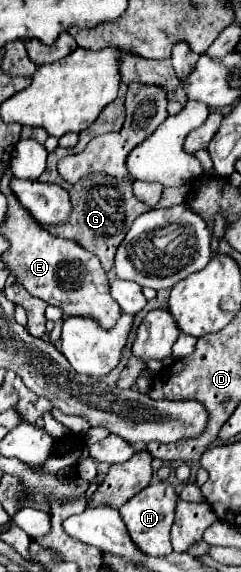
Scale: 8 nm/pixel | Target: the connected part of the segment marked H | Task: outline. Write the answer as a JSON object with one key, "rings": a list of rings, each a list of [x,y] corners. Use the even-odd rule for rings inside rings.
{"rings":[[[158,482],[146,486],[142,492],[132,496],[124,506],[120,506],[120,516],[128,528],[128,534],[142,552],[150,556],[164,556],[172,552],[170,526],[174,522],[174,502],[176,492],[170,486],[170,482]]]}

